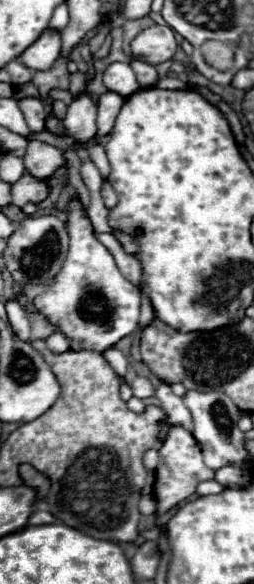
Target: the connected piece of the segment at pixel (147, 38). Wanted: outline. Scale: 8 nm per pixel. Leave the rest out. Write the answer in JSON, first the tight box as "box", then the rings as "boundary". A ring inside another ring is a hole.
{"box":[131,25,177,65],"boundary":[[[151,25],[143,29],[131,43],[133,57],[151,65],[171,61],[177,51],[175,31],[169,25]]]}

